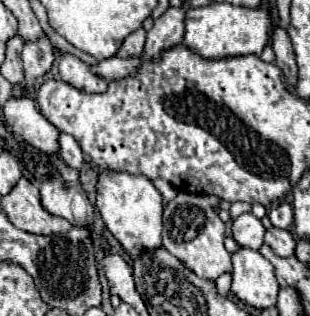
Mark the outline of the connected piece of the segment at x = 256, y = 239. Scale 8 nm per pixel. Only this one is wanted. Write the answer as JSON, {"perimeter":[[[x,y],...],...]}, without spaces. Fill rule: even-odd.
{"perimeter":[[[242,213],[238,219],[232,223],[232,237],[236,239],[238,245],[258,249],[264,243],[264,225],[258,217],[252,213]]]}

